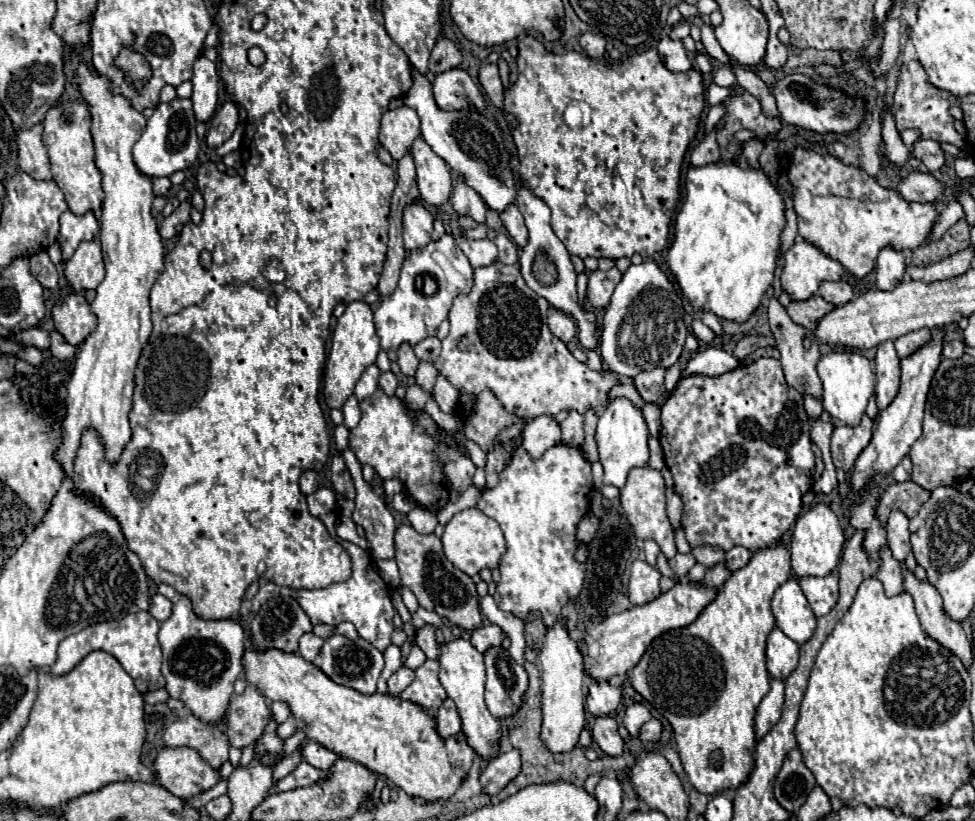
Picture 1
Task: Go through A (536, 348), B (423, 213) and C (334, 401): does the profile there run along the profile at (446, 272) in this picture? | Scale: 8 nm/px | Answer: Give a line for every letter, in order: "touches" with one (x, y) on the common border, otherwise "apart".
A: touches (461, 295)
B: touches (423, 246)
C: touches (375, 329)

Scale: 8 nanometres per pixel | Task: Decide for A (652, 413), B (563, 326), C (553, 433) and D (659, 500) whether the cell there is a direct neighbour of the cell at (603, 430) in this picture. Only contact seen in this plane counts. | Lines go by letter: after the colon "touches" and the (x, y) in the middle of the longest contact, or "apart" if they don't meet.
A: touches (645, 422)
B: apart
C: apart
D: touches (629, 472)

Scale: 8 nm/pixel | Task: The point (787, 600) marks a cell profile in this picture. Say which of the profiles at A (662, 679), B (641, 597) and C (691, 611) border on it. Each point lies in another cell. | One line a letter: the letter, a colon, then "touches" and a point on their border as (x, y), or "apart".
A: touches (771, 600)
B: apart
C: apart

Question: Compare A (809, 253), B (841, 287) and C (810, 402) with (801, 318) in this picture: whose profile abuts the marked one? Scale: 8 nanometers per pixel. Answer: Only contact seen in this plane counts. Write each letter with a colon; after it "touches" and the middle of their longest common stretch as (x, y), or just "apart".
A: touches (804, 299)
B: touches (826, 301)
C: apart

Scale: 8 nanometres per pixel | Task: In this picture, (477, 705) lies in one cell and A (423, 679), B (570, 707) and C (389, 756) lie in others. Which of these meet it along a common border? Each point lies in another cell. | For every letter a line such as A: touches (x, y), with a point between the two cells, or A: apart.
A: touches (439, 678)
B: apart
C: touches (467, 742)

